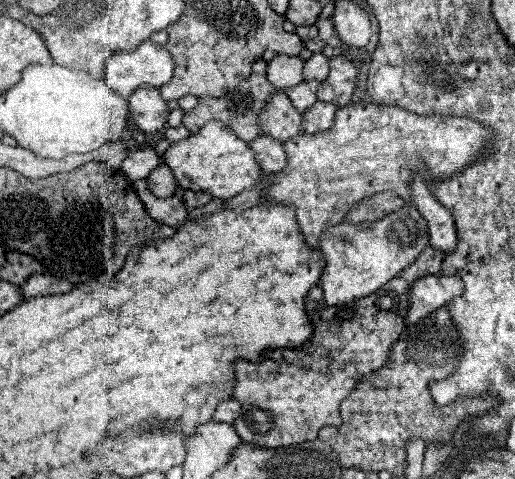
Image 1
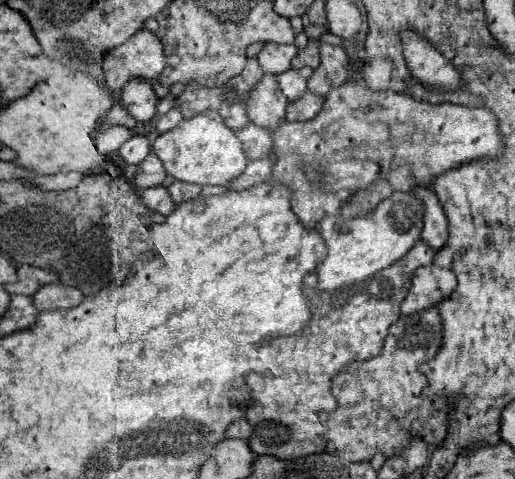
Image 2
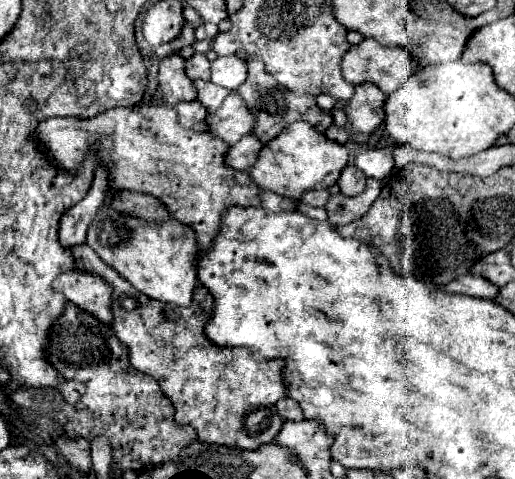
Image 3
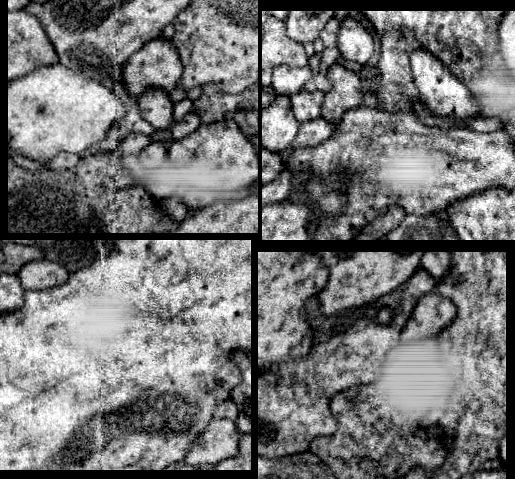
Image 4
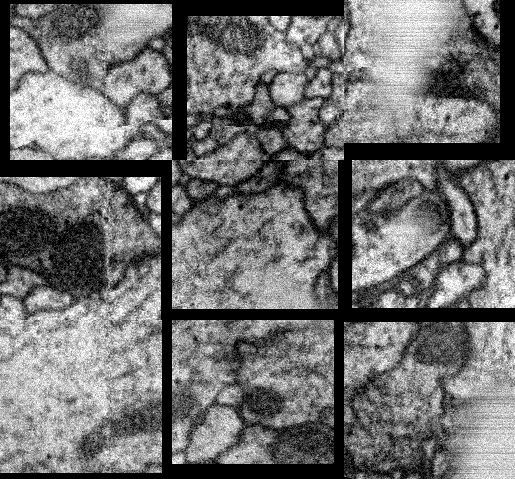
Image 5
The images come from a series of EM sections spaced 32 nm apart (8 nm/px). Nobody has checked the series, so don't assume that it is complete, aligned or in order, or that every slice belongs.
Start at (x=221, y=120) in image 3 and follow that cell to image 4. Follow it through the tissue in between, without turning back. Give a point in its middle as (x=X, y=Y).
(x=277, y=131)

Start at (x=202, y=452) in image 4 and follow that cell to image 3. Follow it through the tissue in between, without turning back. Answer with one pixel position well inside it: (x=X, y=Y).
(x=310, y=446)

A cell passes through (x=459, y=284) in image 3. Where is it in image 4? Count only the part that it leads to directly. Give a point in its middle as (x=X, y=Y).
(x=38, y=276)

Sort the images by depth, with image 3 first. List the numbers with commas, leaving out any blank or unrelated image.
3, 1, 5, 2, 4

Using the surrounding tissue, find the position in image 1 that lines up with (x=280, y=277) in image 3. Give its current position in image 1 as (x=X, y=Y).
(x=234, y=277)

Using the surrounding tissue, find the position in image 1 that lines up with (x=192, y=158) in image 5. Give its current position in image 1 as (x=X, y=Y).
(x=165, y=145)

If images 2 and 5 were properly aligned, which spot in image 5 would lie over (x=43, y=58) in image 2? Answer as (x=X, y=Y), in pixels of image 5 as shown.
(x=49, y=77)

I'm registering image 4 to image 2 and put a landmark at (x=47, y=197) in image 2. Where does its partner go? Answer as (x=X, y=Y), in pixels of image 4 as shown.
(x=46, y=177)

